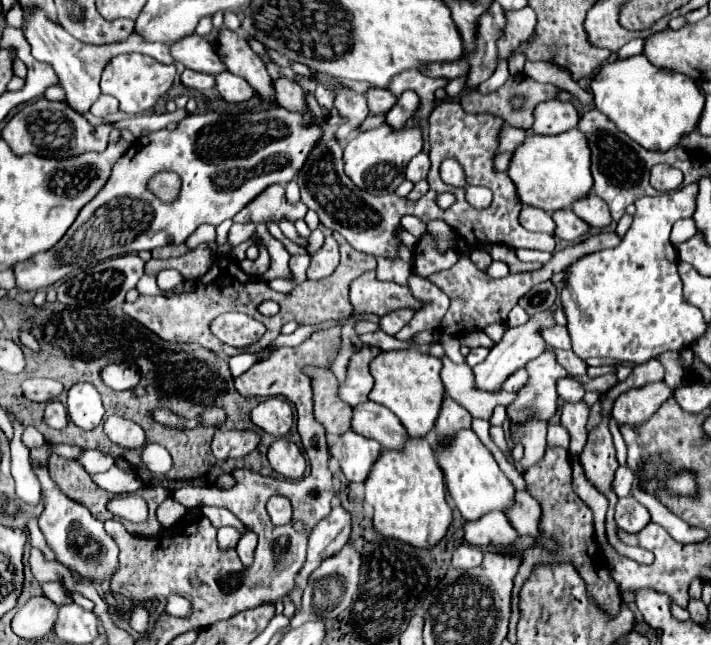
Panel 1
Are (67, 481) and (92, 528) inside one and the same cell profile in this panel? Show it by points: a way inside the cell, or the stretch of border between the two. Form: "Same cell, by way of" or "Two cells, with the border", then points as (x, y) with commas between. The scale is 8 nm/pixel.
Two cells, with the border (48, 465), (49, 474), (59, 487), (59, 490), (62, 490), (63, 494), (71, 498), (71, 500), (84, 504), (97, 520), (104, 523)

